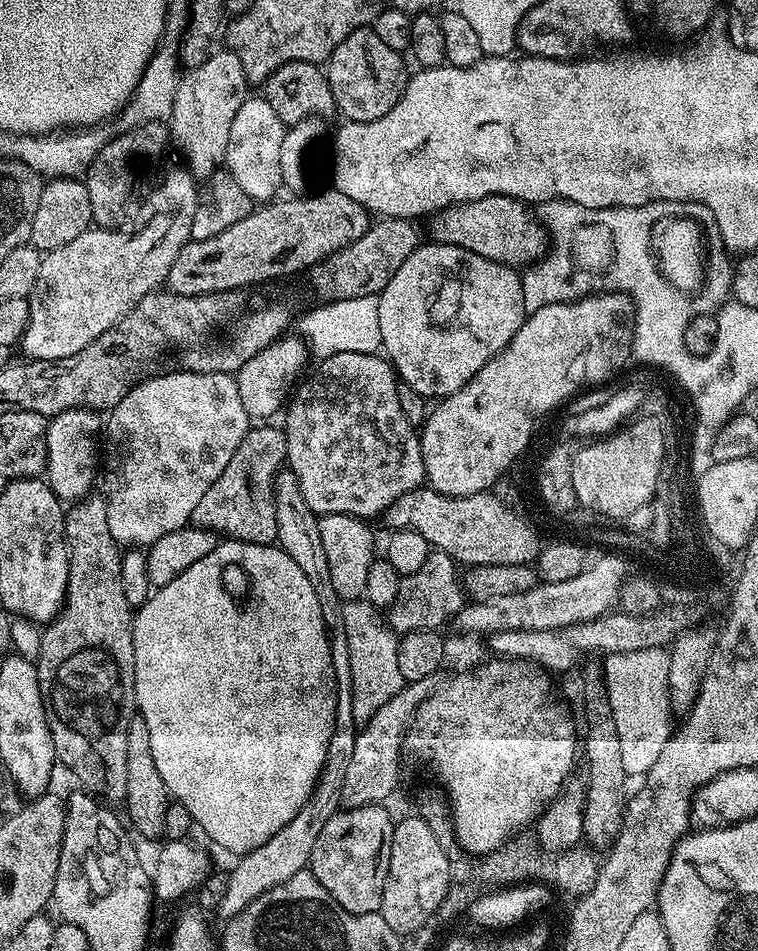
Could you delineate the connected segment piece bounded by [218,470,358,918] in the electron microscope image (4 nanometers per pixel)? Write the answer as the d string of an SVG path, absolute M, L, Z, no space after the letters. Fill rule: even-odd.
M290 470L277 472L272 486L272 505L276 515L276 540L278 541L278 546L286 554L290 554L290 558L294 558L294 562L298 562L298 567L302 569L302 574L306 574L306 578L310 578L310 586L314 586L314 594L318 594L318 606L322 606L322 618L324 619L324 624L328 627L332 642L332 665L334 666L334 678L336 679L336 713L334 714L334 728L330 734L330 742L326 746L326 762L322 766L320 777L316 779L314 790L310 794L310 798L302 806L302 810L298 810L298 814L294 814L291 822L286 826L282 826L282 830L278 830L278 834L274 834L274 838L262 842L262 846L258 846L252 852L243 853L237 859L240 861L233 868L230 868L228 885L226 886L226 898L222 898L218 909L219 915L222 914L221 917L224 918L237 916L250 902L254 902L254 898L258 898L266 890L278 886L286 878L292 878L294 874L303 872L309 867L312 851L314 850L314 842L318 842L318 834L322 834L322 826L326 826L328 819L341 807L340 795L342 794L342 786L346 782L346 769L350 766L350 758L354 758L354 742L356 741L357 733L356 727L358 723L353 717L351 702L350 658L348 657L347 638L343 631L343 622L340 617L342 601L330 582L330 572L326 566L326 554L322 550L322 540L318 534L317 513L312 512L310 506L306 506L306 498L302 498L302 490L298 486L298 480Z

